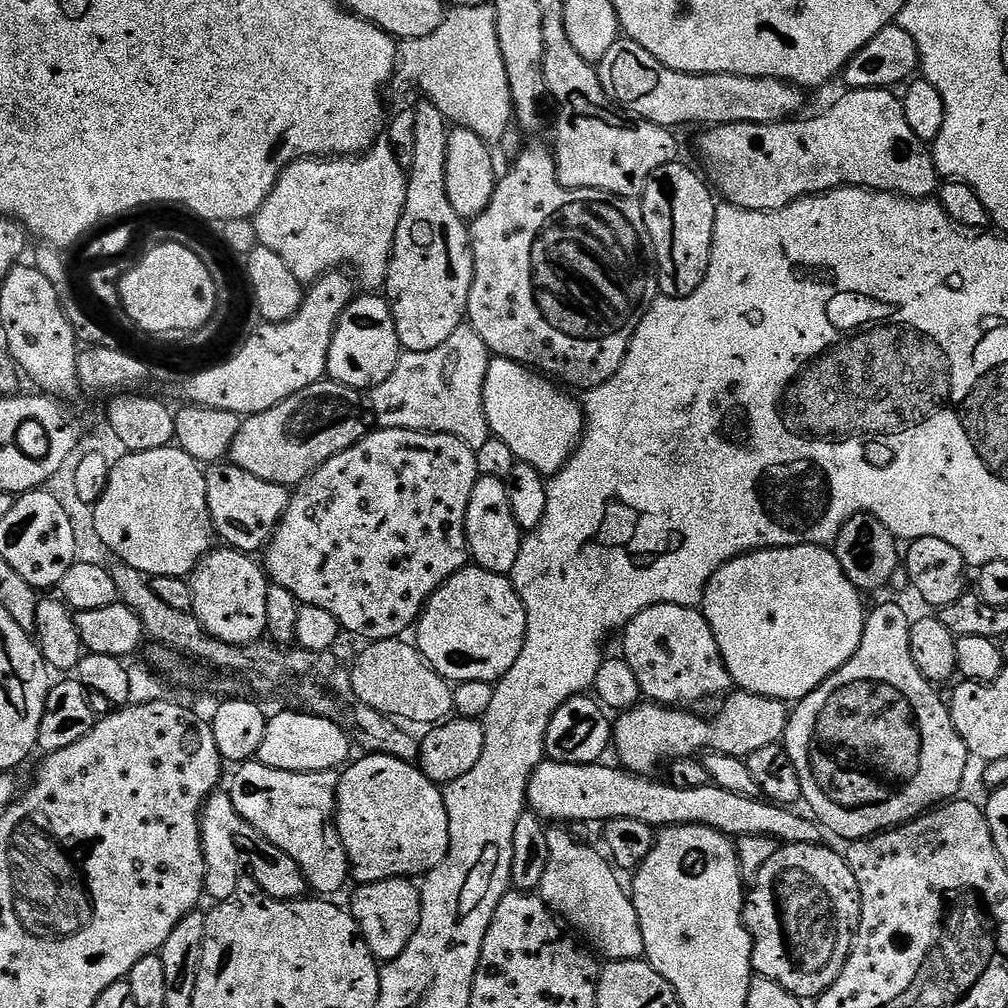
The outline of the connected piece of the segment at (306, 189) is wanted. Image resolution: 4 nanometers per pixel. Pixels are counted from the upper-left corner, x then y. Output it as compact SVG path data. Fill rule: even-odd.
M377 142L367 152L355 158L301 158L284 169L284 173L278 178L278 182L274 186L274 190L266 198L266 202L259 212L256 213L254 217L256 239L259 247L274 250L274 254L278 254L278 258L282 258L282 262L286 262L286 266L290 266L290 274L294 274L294 278L298 278L301 285L311 285L320 277L327 275L328 272L340 270L347 266L349 269L356 268L355 275L358 280L358 275L360 275L361 282L368 287L365 289L380 290L388 282L388 267L392 261L392 247L398 230L398 222L402 222L402 210L406 206L407 189L408 174L406 168L400 164L397 151L388 142Z

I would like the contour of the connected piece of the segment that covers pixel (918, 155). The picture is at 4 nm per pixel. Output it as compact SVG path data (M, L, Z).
M858 88L843 94L841 100L834 101L825 110L824 116L812 116L809 120L796 118L779 124L717 124L701 131L704 132L700 136L703 171L715 191L721 197L724 195L727 203L751 212L777 212L806 196L846 187L895 192L909 200L935 197L936 187L942 180L936 175L929 145L918 139L914 130L910 130L910 122L906 122L903 99L887 88Z

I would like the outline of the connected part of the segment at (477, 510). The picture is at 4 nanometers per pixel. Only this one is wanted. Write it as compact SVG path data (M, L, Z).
M480 476L466 506L464 533L468 535L468 550L475 567L485 568L499 576L508 576L518 562L522 530L510 506L508 485L498 477Z

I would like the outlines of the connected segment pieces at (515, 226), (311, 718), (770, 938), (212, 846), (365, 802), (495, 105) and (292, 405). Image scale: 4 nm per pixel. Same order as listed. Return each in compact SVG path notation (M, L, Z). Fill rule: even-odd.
M528 146L523 149L510 174L506 178L496 181L494 198L490 198L490 206L471 221L470 239L472 241L474 278L470 286L466 320L477 332L478 337L485 342L493 357L518 362L545 377L555 378L561 385L567 386L569 389L597 388L620 369L628 353L634 330L638 330L638 322L642 322L642 318L648 312L648 307L658 299L658 272L652 261L654 256L652 239L646 230L644 209L639 199L615 196L593 188L562 186L556 173L555 155L549 149L547 152L544 148L530 148Z
M295 711L268 716L266 735L262 737L262 746L258 746L255 759L274 770L287 772L334 772L343 769L353 755L351 752L354 752L348 735L326 718L312 712Z
M823 843L818 844L785 844L777 847L774 858L770 858L770 862L766 862L766 866L762 866L762 870L751 881L750 887L746 892L744 901L744 928L752 935L752 971L756 976L765 976L770 978L770 982L778 982L778 986L782 986L786 990L790 990L790 994L800 997L801 1001L815 1001L826 990L830 990L830 986L834 986L834 982L838 978L838 974L842 974L842 966L846 966L848 955L852 949L852 943L856 937L856 927L860 925L860 891L858 890L858 882L854 878L854 874L850 870L847 859L843 855L840 856L830 849L824 848Z
M217 790L208 797L208 801L205 802L203 809L200 813L200 837L202 838L202 850L204 851L204 865L206 866L206 874L204 875L204 890L210 897L213 896L213 901L219 902L221 900L230 900L237 895L238 889L236 889L236 883L243 878L244 875L249 872L252 875L252 880L257 884L259 891L265 896L273 896L275 900L298 900L301 899L309 891L308 882L304 878L304 871L298 867L295 862L290 858L290 854L286 854L282 850L278 850L278 846L274 846L270 843L265 836L263 836L258 830L254 830L254 826L250 826L250 822L246 822L242 817L232 809L232 798L227 791Z
M364 754L359 758L361 760L353 759L340 772L334 817L342 846L348 855L351 879L361 885L427 876L440 865L442 858L448 856L450 850L450 818L446 814L441 785L426 778L415 763L406 760L375 754Z
M482 2L478 6L470 6L469 8L452 8L451 11L445 15L442 26L438 26L438 30L434 30L434 34L426 34L426 38L399 41L398 76L401 76L408 84L417 84L417 86L424 91L423 95L428 101L434 106L438 106L438 110L442 110L442 114L449 122L468 130L474 130L474 134L478 134L483 140L497 142L502 138L502 134L505 133L506 128L514 123L510 82L506 78L506 62L502 62L502 46L498 46L498 26L496 25L496 15L494 14L491 3Z
M325 378L314 386L306 386L306 390L298 390L298 394L278 402L278 406L270 406L270 410L241 419L227 459L246 470L246 474L262 478L262 482L295 486L317 472L334 454L350 450L350 446L367 436L368 422L370 409L365 393Z

